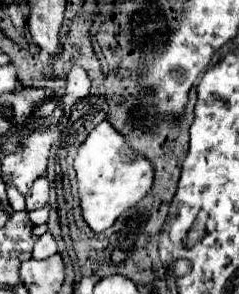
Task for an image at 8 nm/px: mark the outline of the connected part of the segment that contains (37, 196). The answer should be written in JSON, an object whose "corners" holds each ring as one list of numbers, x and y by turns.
{"corners":[[41,176,35,180,31,192,25,196,27,198,27,208,37,210,49,202,49,180,47,176]]}

